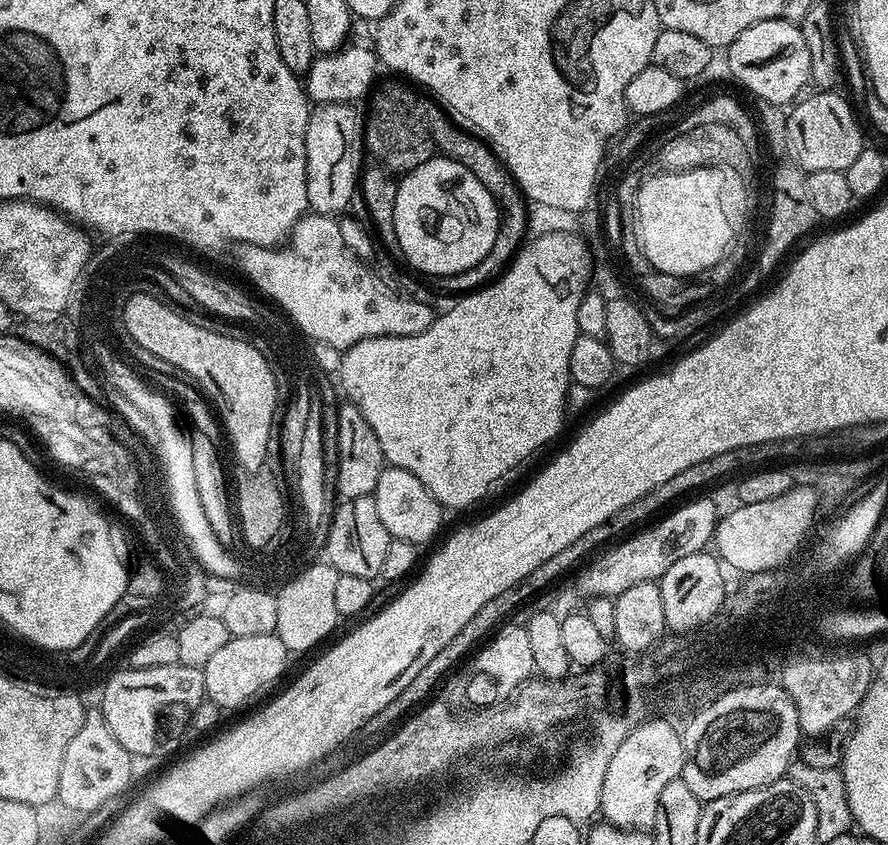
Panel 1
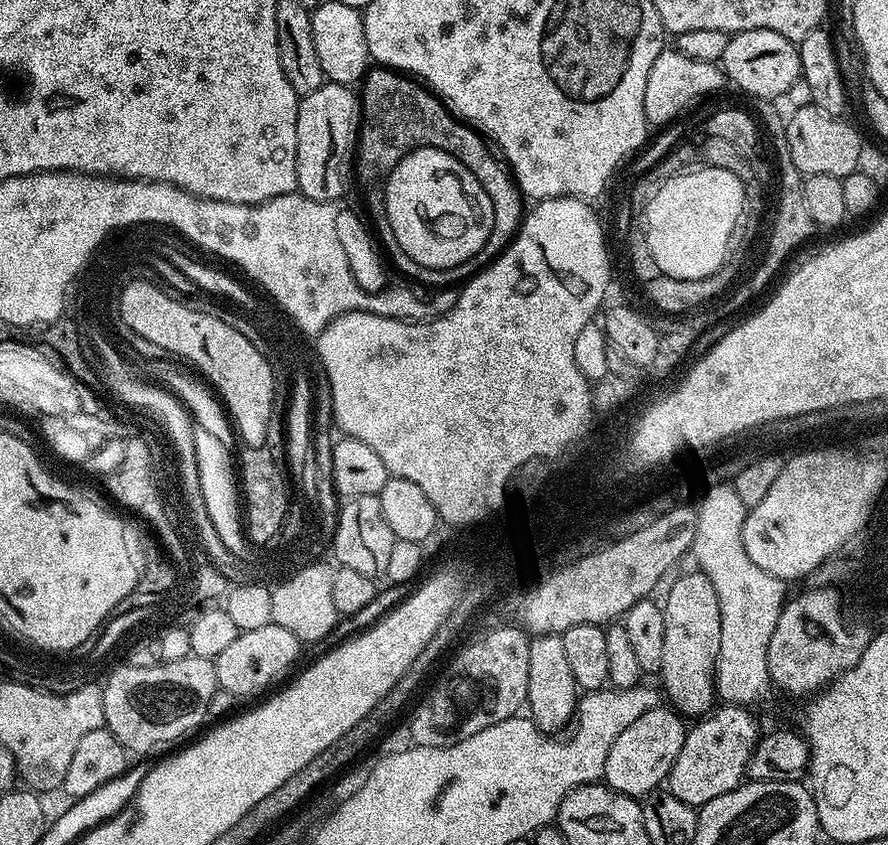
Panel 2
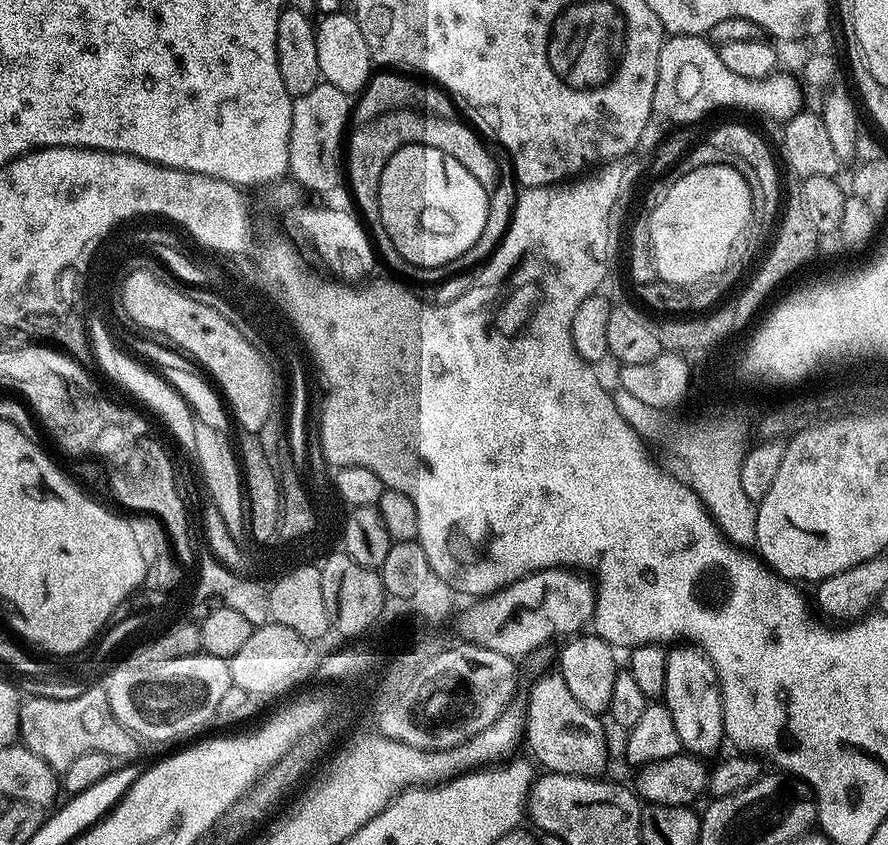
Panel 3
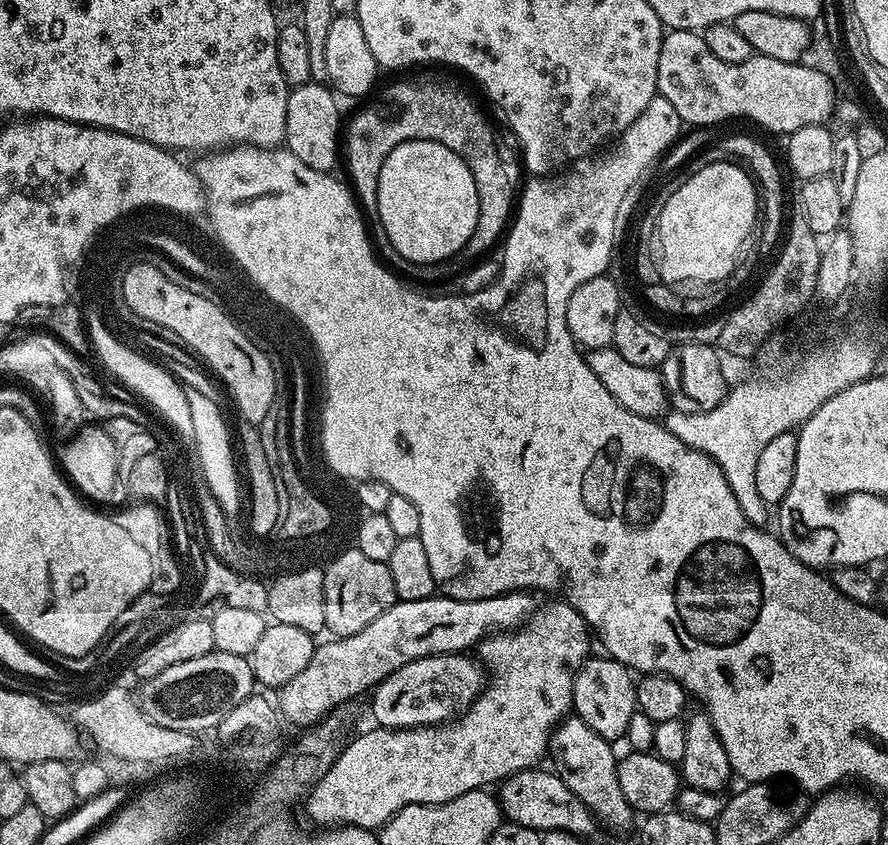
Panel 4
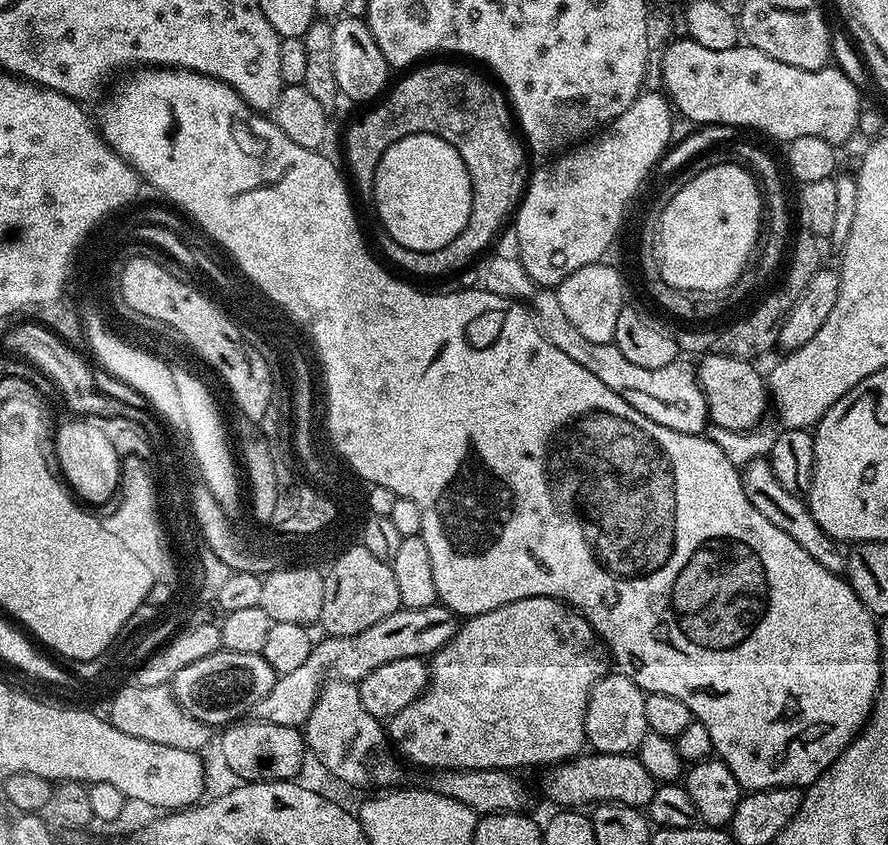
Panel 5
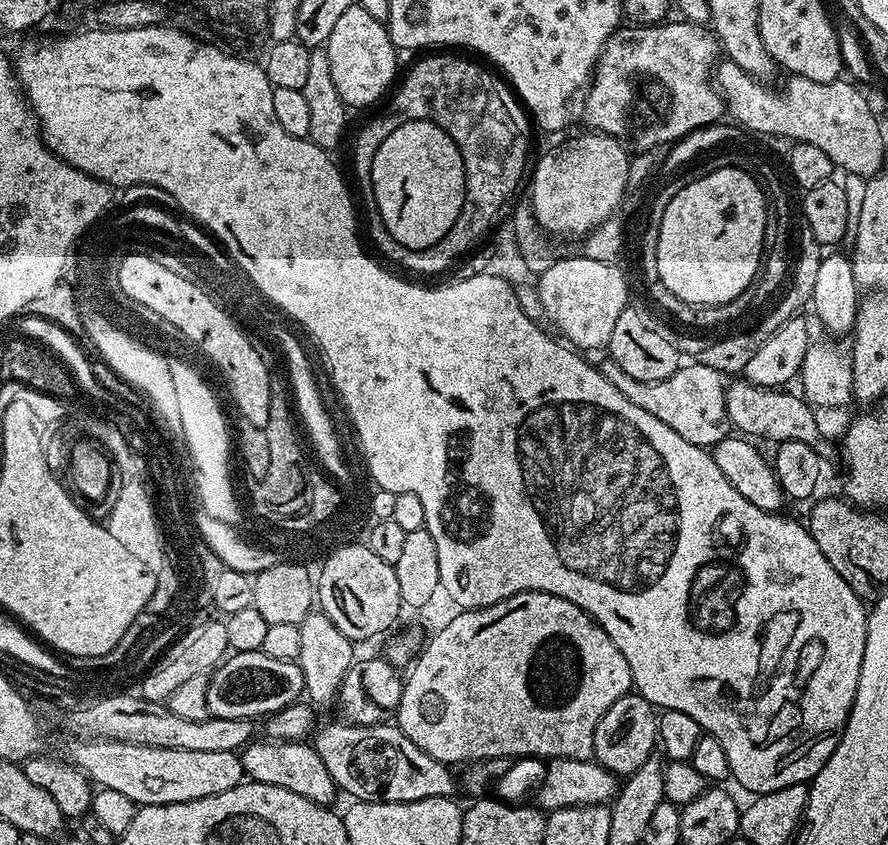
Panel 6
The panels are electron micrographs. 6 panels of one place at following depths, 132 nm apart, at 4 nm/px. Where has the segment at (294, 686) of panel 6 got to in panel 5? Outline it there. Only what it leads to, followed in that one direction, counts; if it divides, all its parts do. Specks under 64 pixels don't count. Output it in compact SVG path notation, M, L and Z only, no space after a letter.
M221 650L186 666L186 670L178 670L170 687L186 714L213 726L227 726L247 717L252 707L270 694L276 677L270 662L258 652L238 654Z

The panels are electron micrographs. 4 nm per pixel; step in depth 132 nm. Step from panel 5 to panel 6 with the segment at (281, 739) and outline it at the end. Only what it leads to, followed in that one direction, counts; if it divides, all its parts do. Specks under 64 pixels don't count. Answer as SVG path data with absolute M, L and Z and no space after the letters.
M256 738L239 753L239 758L249 781L266 786L282 786L286 790L294 790L294 794L302 794L302 798L310 798L310 802L325 806L331 805L331 800L338 796L334 778L330 778L330 770L326 770L326 762L318 758L311 743Z

